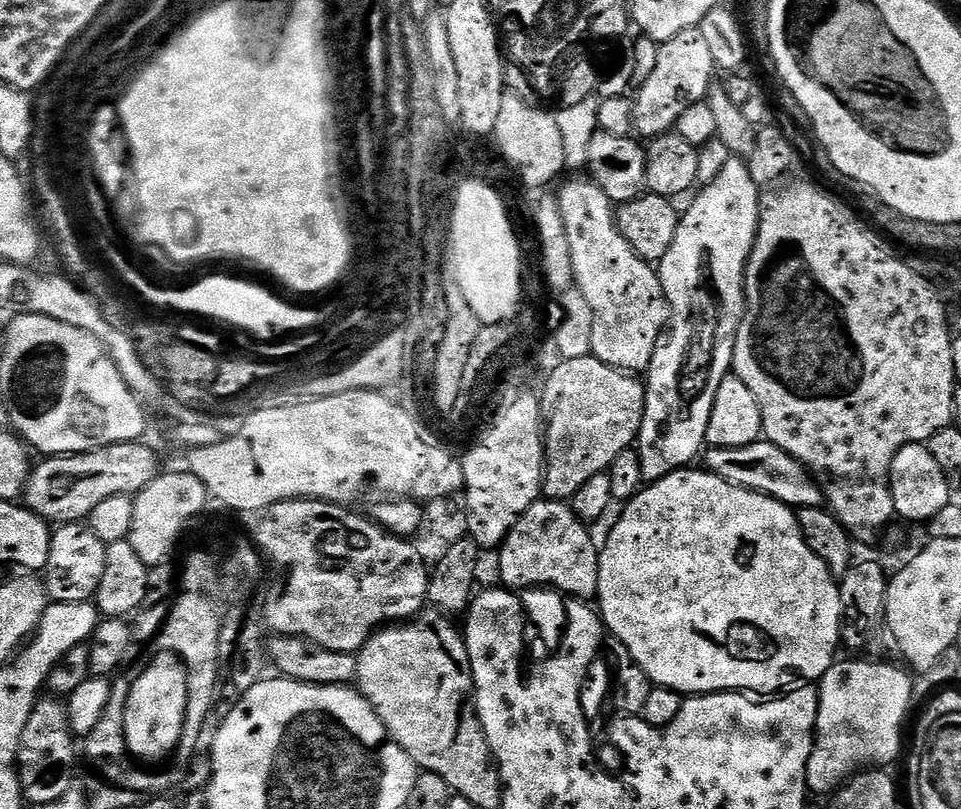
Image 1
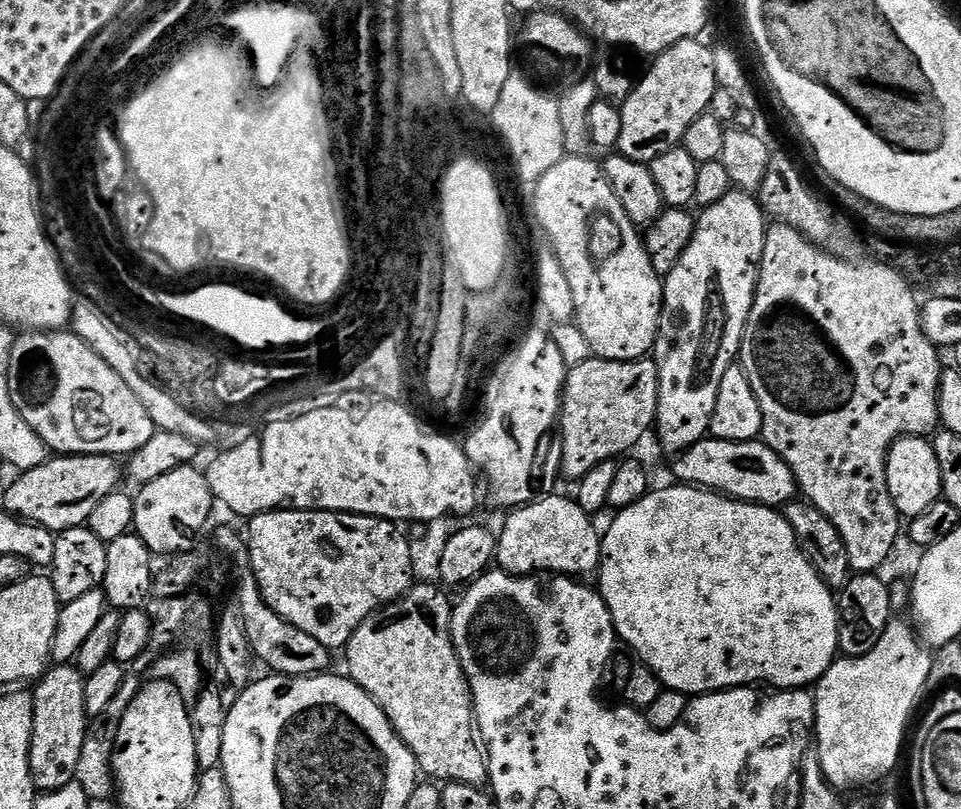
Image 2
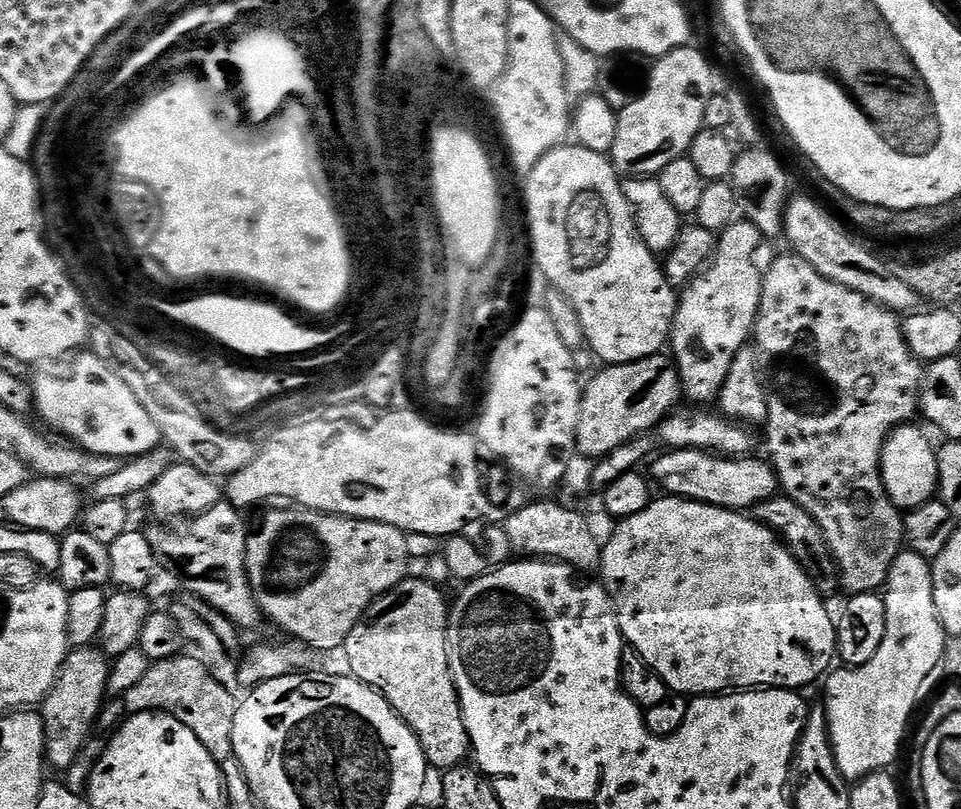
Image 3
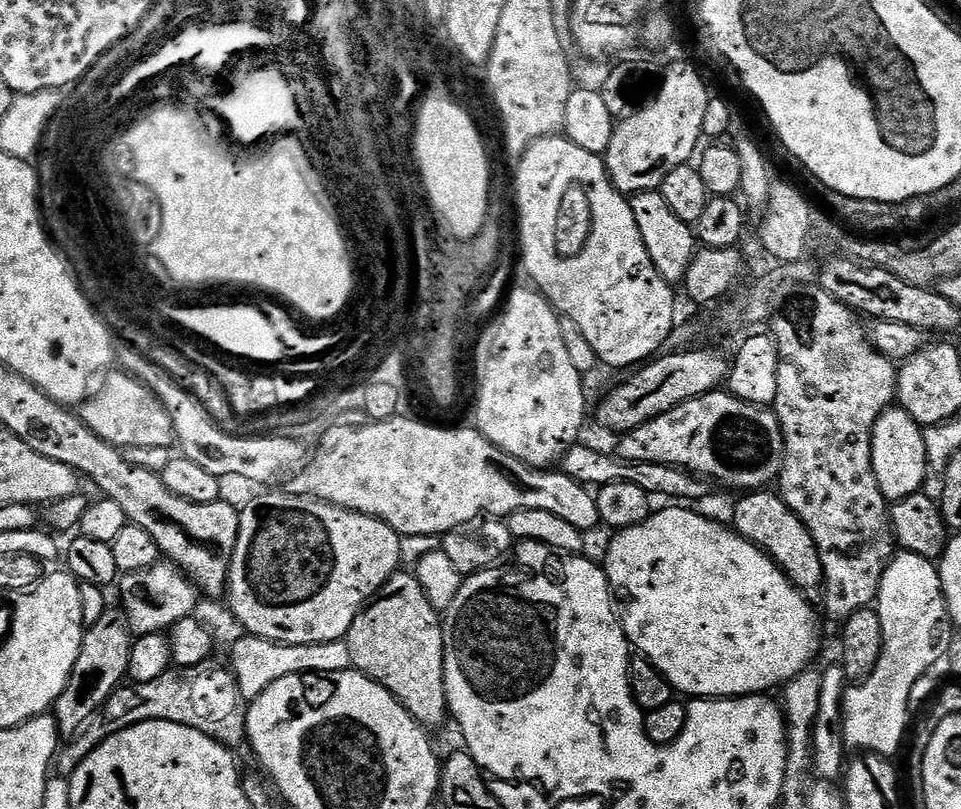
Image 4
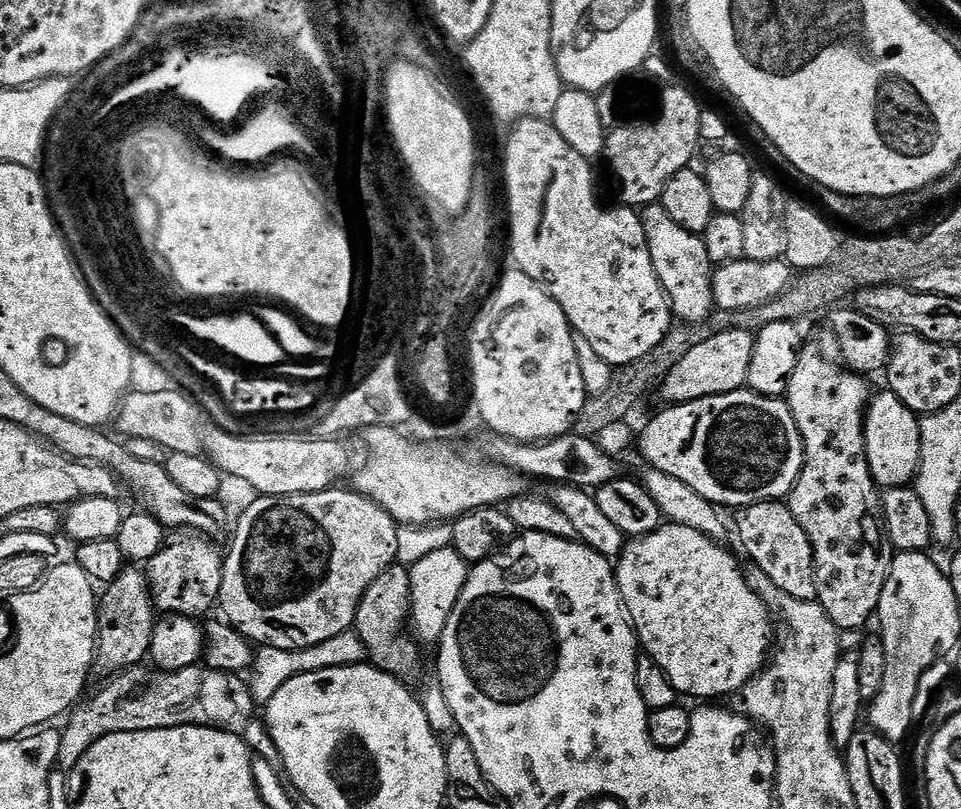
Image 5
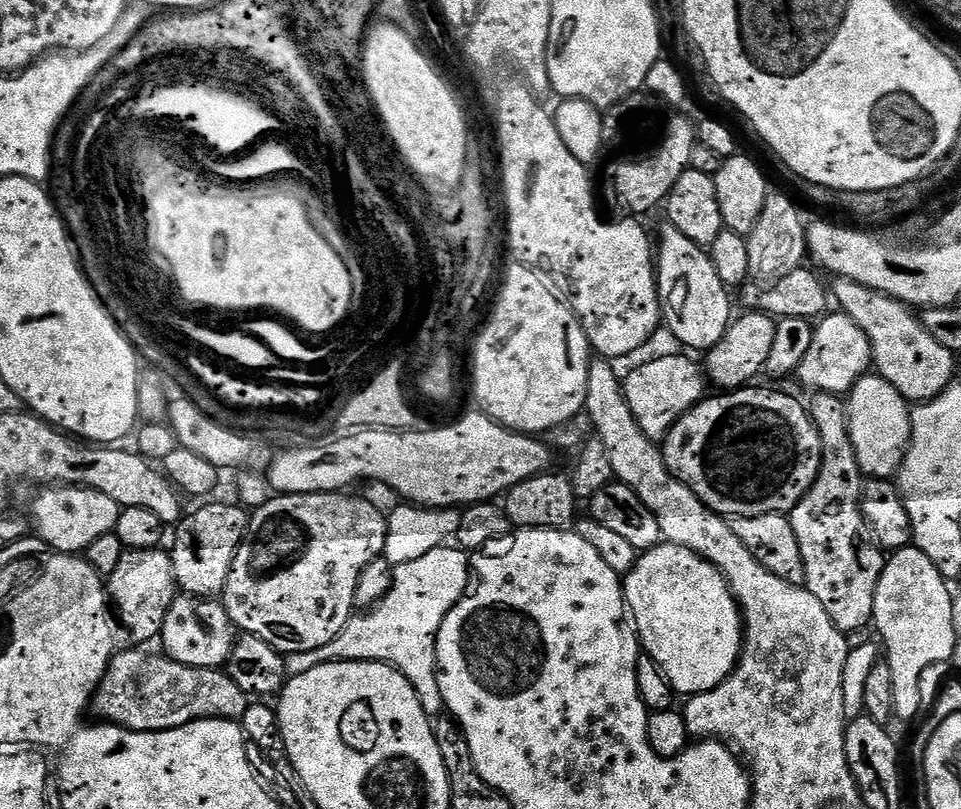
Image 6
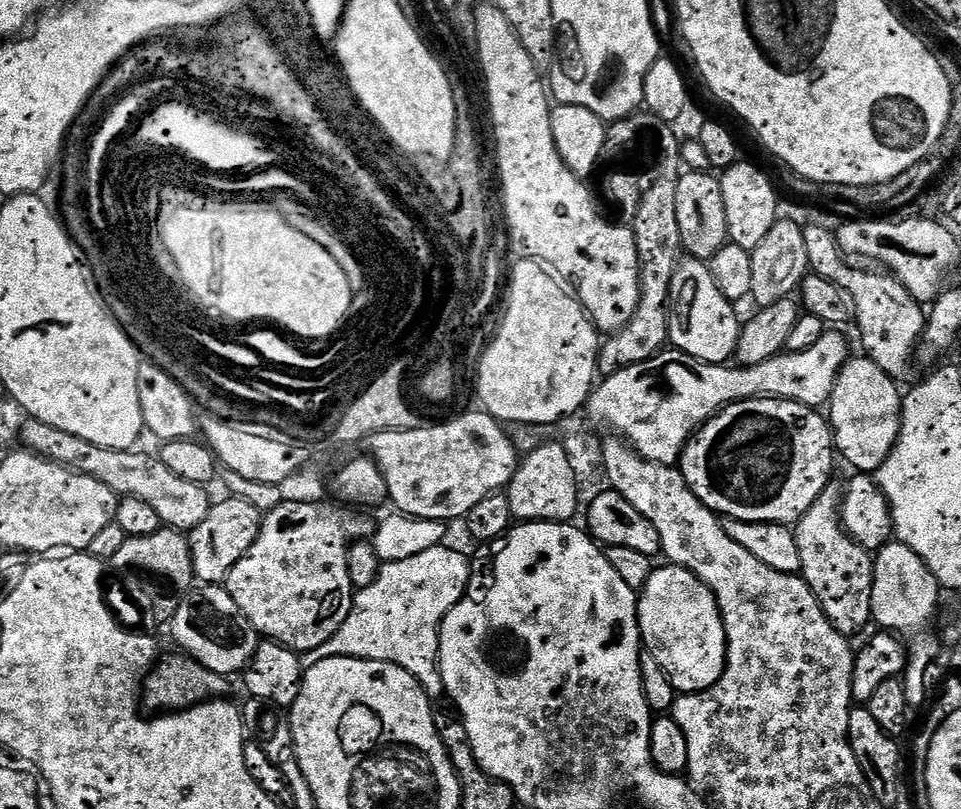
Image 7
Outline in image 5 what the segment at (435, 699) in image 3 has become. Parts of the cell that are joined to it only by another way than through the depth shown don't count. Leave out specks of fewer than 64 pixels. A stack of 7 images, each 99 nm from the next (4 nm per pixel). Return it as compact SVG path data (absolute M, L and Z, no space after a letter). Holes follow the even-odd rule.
M395 563L382 574L378 574L378 578L374 578L374 582L360 599L356 611L354 632L364 643L367 659L375 667L397 678L409 678L420 668L421 645L406 631L411 607L412 578L409 569Z

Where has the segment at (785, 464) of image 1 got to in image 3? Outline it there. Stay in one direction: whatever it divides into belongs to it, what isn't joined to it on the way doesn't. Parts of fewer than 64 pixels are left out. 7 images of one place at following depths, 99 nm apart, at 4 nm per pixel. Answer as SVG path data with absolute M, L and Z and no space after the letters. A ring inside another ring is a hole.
M673 448L664 450L653 462L650 476L661 493L719 508L752 510L762 501L771 500L778 492L776 469L767 459L755 460L754 457L752 454L722 456L713 451L703 452L701 448Z

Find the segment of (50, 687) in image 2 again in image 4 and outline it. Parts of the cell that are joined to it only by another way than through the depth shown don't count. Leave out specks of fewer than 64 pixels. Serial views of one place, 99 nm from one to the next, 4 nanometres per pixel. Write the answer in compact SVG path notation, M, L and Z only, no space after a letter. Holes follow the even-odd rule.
M109 607L98 618L98 622L87 625L82 637L82 650L78 650L78 662L68 679L66 690L58 694L54 705L56 726L61 737L72 738L81 731L80 727L103 709L113 691L125 683L130 666L130 654L134 637L128 629L128 620L119 607Z

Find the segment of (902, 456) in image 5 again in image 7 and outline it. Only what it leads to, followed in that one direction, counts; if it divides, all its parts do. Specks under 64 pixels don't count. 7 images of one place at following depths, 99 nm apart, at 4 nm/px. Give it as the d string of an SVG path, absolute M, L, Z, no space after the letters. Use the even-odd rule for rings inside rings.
M863 354L857 356L857 360L855 357L846 361L834 382L826 419L832 429L835 451L842 460L857 473L876 474L898 442L902 392L896 389L897 381L889 378L873 360Z

